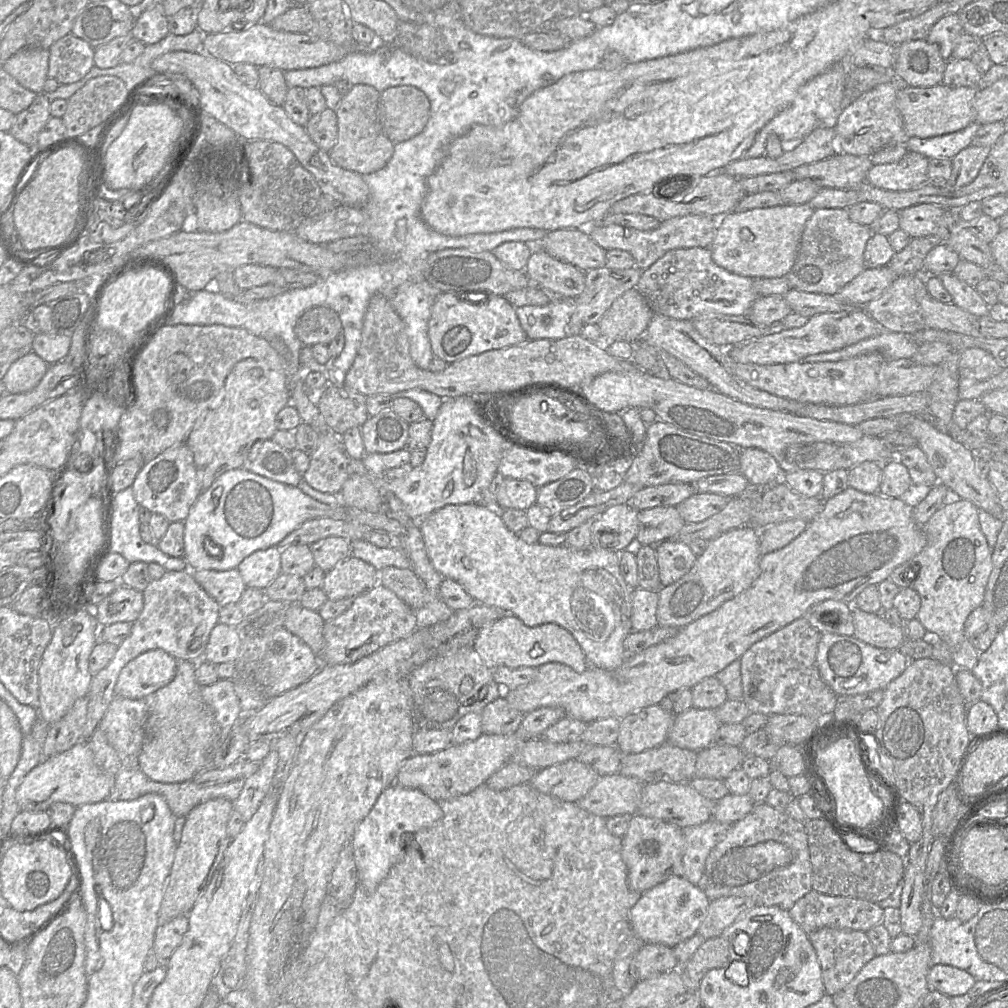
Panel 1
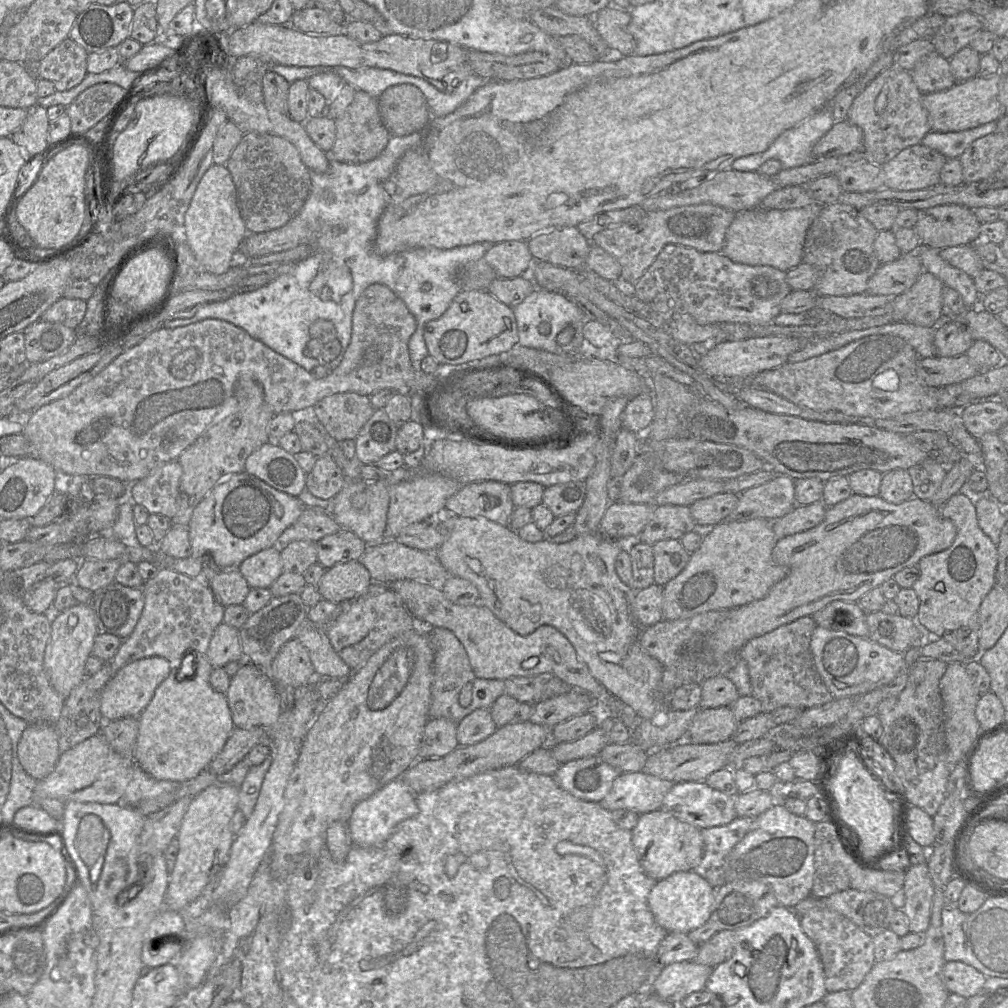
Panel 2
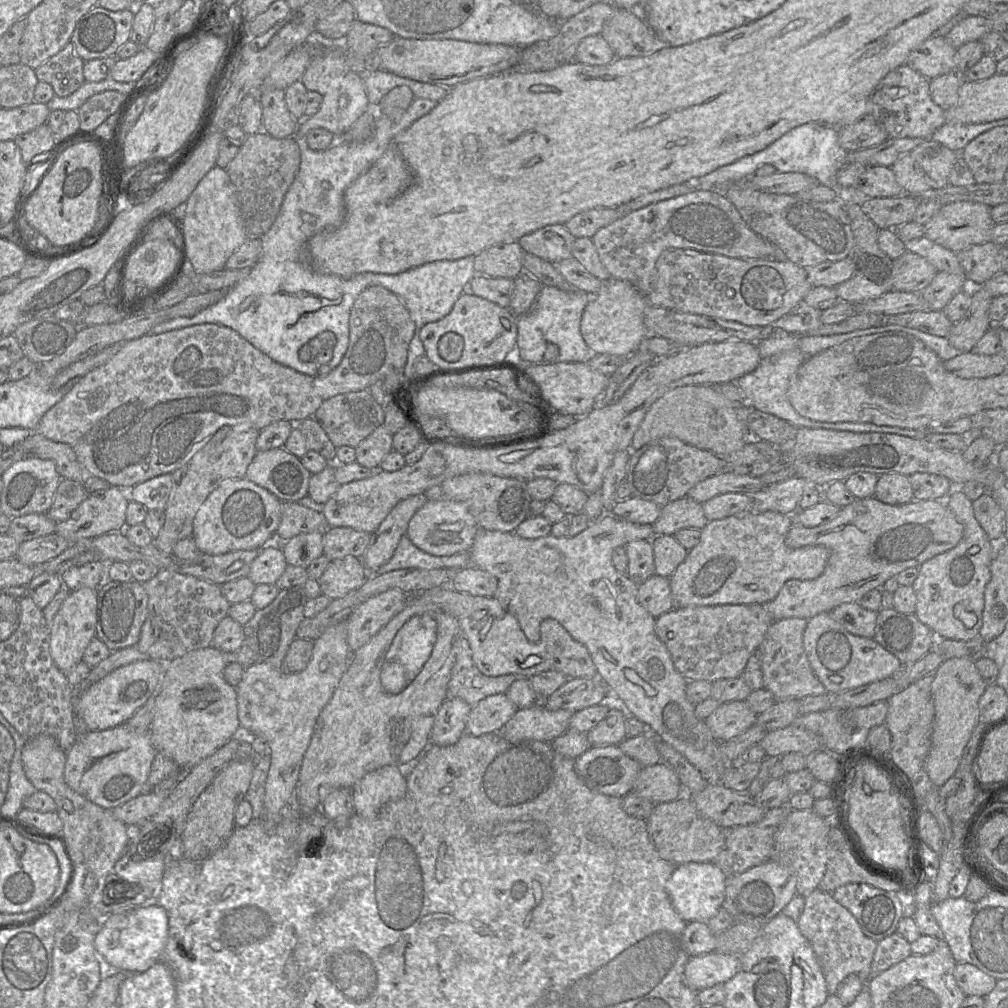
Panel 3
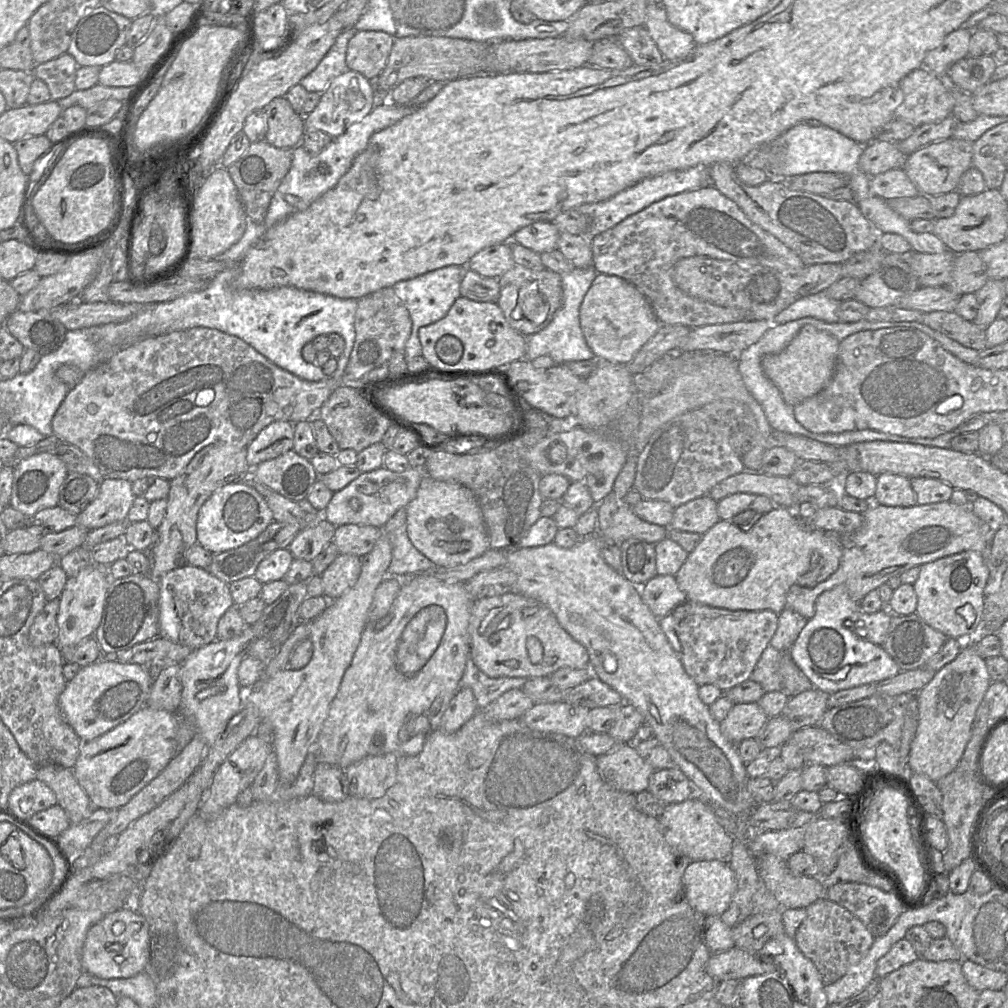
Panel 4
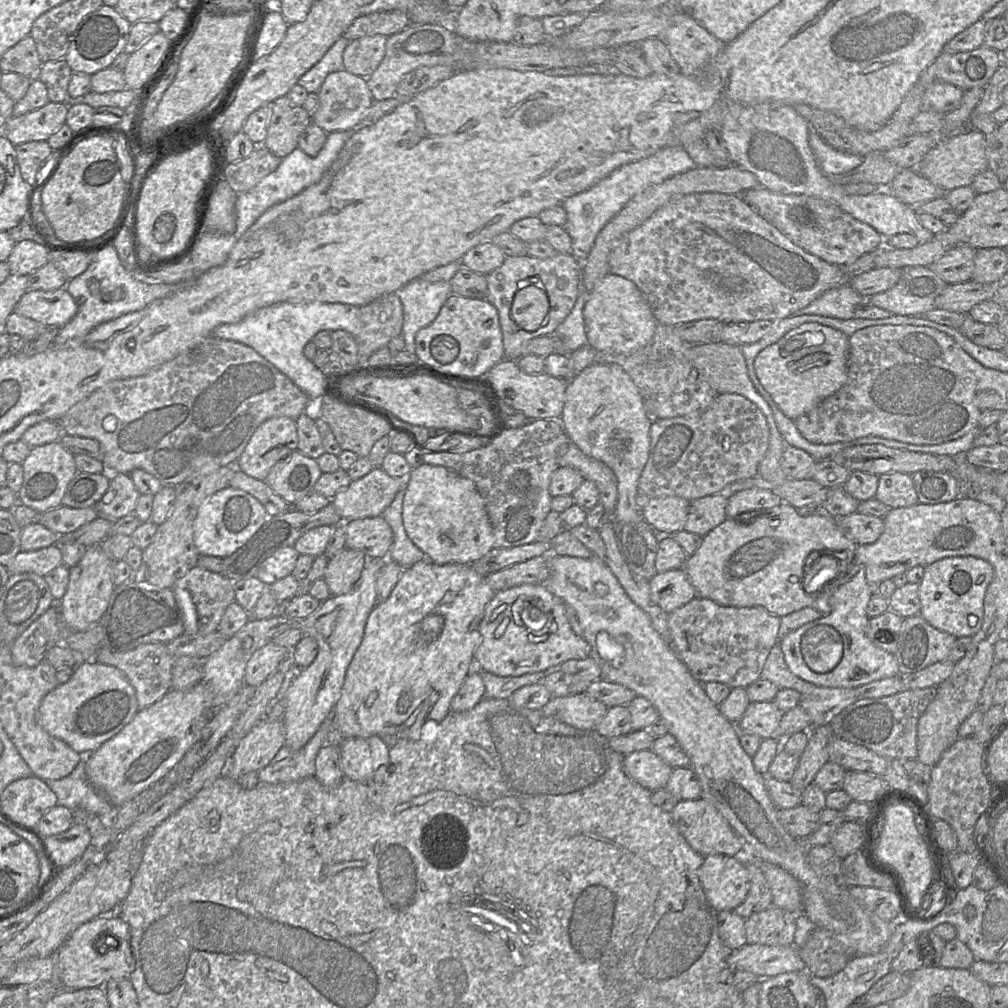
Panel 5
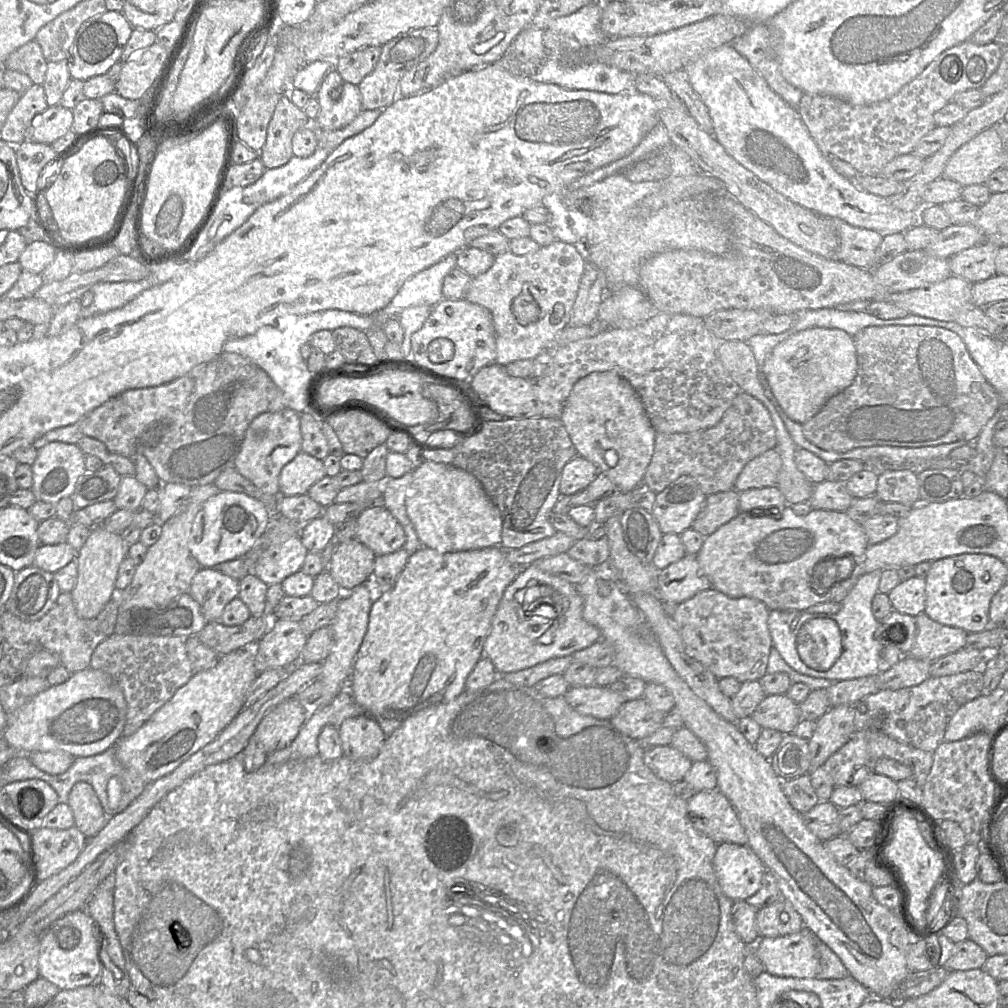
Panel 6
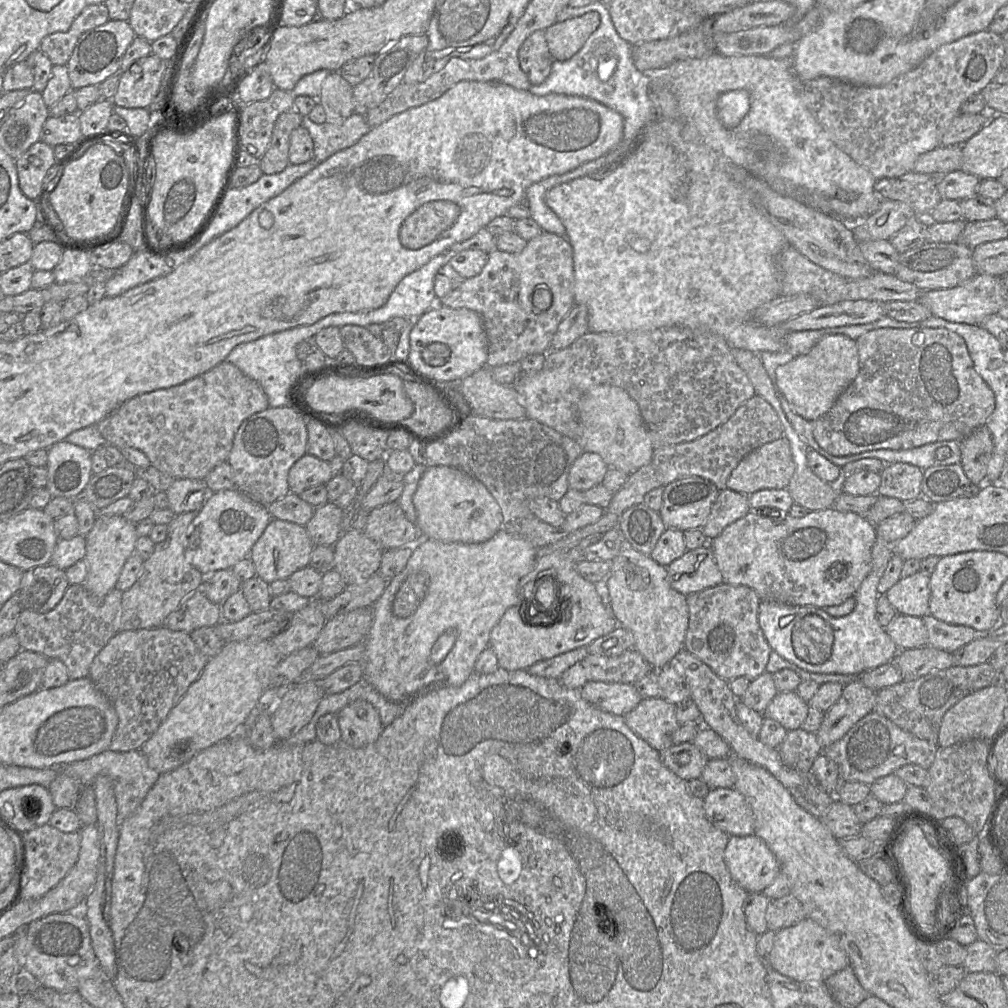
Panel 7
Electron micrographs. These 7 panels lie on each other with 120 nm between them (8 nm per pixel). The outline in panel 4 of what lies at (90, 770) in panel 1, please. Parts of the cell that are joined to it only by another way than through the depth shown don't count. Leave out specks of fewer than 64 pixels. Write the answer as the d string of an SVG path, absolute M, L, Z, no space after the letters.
M142 707L123 723L89 741L83 741L73 767L74 775L97 809L116 811L148 785L177 754L178 712Z

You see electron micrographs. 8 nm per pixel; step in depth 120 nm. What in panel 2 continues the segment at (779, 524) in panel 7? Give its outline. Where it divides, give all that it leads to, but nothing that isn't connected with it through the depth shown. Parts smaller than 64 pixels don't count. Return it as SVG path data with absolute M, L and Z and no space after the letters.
M764 518L722 521L706 529L700 547L690 554L686 566L663 586L663 619L684 619L706 611L730 610L764 598L788 574L786 567L772 559L777 540L773 521Z

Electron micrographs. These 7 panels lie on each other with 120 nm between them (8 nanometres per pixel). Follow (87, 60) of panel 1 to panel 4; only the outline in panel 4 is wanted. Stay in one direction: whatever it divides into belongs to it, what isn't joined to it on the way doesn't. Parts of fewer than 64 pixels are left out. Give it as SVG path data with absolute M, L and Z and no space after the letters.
M68 53L36 64L34 68L35 78L44 81L50 91L51 100L59 100L70 95L75 89L75 76L78 64Z

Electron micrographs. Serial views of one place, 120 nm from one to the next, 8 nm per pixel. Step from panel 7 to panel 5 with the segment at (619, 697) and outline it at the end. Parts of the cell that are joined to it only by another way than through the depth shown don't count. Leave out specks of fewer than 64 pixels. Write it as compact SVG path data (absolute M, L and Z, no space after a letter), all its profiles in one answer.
M585 692L552 697L541 708L545 716L553 717L580 730L596 730L608 707Z

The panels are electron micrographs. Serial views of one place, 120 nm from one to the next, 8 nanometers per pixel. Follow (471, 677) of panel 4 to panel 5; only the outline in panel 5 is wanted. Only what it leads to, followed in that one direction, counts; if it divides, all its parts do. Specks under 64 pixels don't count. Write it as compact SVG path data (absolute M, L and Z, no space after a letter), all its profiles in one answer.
M479 670L482 677L484 698L509 699L514 691L526 686L541 683L549 671L526 673L520 676L499 676L484 670Z

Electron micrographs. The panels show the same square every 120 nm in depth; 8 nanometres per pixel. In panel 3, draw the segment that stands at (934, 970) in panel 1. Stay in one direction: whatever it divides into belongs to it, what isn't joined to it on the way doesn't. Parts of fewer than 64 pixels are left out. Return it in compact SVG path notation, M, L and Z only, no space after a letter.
M957 963L954 977L957 985L966 996L986 996L995 988L998 981L969 963Z

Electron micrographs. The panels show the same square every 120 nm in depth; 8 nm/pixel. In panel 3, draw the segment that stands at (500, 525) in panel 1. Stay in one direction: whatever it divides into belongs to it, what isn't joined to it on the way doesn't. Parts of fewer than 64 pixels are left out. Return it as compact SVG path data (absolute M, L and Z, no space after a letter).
M604 514L598 520L591 522L587 529L574 537L554 537L548 535L538 539L525 539L517 536L514 532L489 531L479 528L473 545L469 550L469 555L471 565L481 568L496 577L498 585L493 597L517 619L522 631L530 642L537 642L540 639L540 624L544 619L553 618L557 620L575 640L587 647L597 669L597 678L607 685L609 692L616 697L618 702L621 703L631 715L642 721L659 739L671 745L684 756L690 764L701 772L703 777L708 781L708 784L722 784L724 764L721 762L721 754L718 748L719 741L716 741L712 737L704 721L696 717L695 704L693 704L686 695L688 680L677 671L666 645L658 638L655 632L656 618L640 604L638 599L638 585L636 585L627 574L619 572L612 563L612 552L616 547L625 546L634 540L652 540L654 537L655 533L653 525L651 524L632 523L619 519L613 514Z

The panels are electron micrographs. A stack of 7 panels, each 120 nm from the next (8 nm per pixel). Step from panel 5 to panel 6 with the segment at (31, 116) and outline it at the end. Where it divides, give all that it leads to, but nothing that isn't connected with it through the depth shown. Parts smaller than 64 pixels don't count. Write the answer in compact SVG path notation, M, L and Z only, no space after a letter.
M59 104L48 106L36 115L25 133L25 141L51 144L66 134L73 123L71 109Z

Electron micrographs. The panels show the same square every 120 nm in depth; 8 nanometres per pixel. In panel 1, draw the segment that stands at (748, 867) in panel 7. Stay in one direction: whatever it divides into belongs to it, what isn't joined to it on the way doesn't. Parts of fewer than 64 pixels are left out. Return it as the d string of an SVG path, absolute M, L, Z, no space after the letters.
M671 876L642 893L630 910L630 923L635 934L646 944L662 944L674 948L698 931L707 915L710 900L699 888L682 876Z

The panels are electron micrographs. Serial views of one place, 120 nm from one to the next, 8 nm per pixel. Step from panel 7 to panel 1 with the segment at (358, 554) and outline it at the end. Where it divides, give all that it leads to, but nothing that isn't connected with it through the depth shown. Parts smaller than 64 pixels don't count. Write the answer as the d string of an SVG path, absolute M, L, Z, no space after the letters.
M350 555L325 572L321 589L332 601L355 598L378 583L378 572L372 565Z

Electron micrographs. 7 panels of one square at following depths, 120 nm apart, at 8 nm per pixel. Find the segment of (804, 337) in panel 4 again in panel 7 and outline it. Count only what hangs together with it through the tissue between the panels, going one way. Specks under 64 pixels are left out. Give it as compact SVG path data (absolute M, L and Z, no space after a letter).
M842 335L822 337L811 350L776 369L776 381L792 410L807 421L816 421L834 405L859 373L856 340Z

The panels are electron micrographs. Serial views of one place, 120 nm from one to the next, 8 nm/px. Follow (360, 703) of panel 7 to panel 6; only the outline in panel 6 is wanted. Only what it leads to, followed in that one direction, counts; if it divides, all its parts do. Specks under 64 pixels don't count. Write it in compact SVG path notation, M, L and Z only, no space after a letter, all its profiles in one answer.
M368 714L345 719L338 728L343 756L350 760L373 760L379 754L385 734Z

